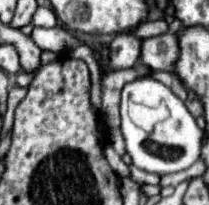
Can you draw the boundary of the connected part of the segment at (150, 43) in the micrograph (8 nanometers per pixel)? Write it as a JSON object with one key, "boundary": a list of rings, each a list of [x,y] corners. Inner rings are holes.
{"boundary":[[[174,20],[168,26],[168,32],[154,36],[154,38],[146,38],[142,44],[142,54],[140,54],[140,62],[150,66],[152,70],[164,70],[164,72],[174,72],[176,70],[176,62],[178,62],[178,20]]]}

